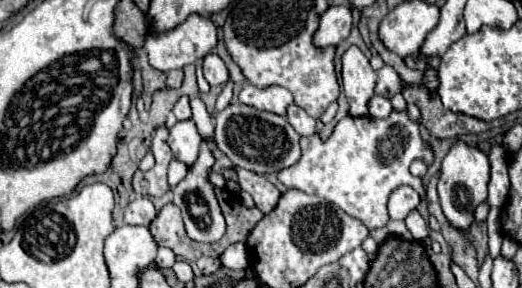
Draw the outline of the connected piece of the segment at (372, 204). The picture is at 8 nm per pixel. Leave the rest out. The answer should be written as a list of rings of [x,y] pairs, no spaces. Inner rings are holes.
[[[392,110],[388,118],[342,118],[328,140],[320,140],[318,134],[300,138],[302,158],[278,172],[278,180],[288,188],[298,188],[306,194],[326,198],[340,206],[346,214],[362,220],[370,230],[380,228],[388,222],[386,202],[394,188],[408,184],[426,199],[422,178],[410,174],[410,164],[422,160],[434,162],[434,152],[428,142],[422,140],[418,122],[414,122],[406,110]]]

